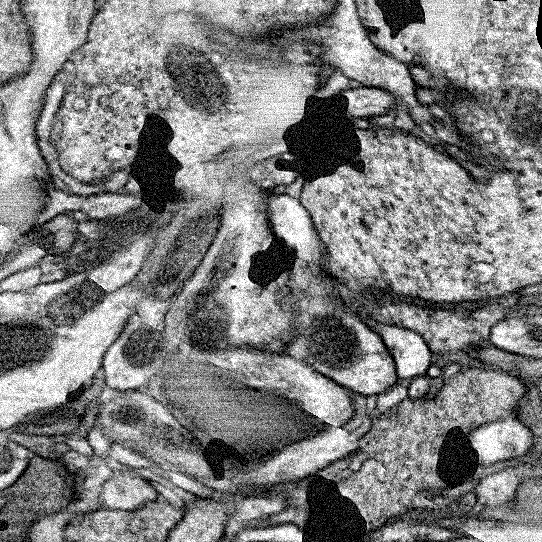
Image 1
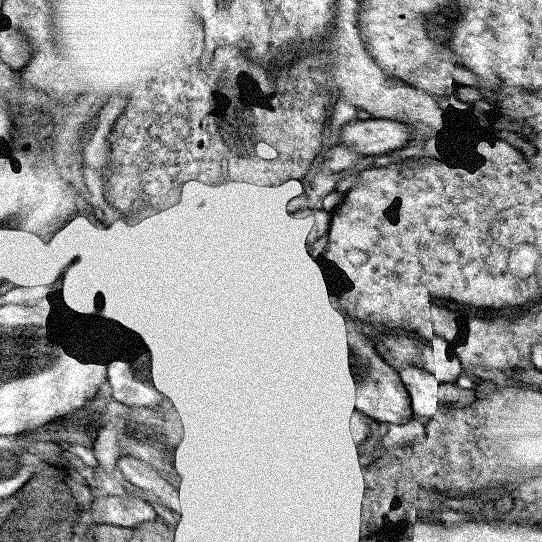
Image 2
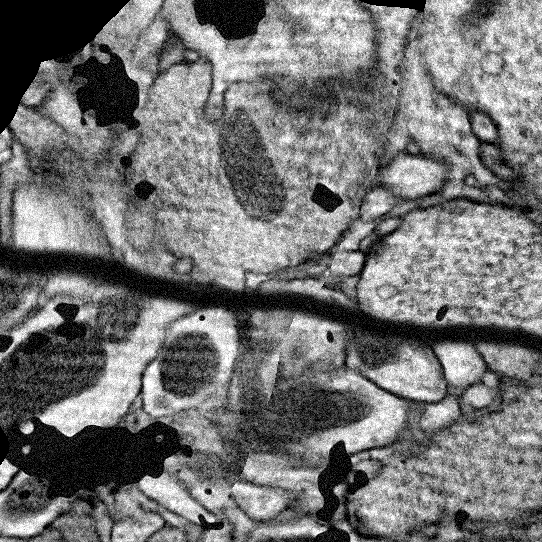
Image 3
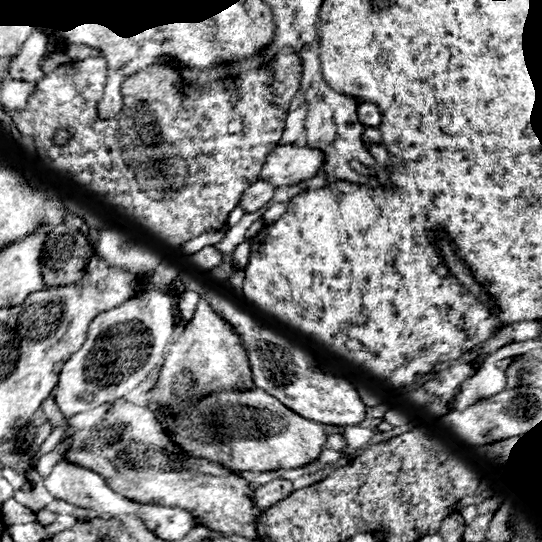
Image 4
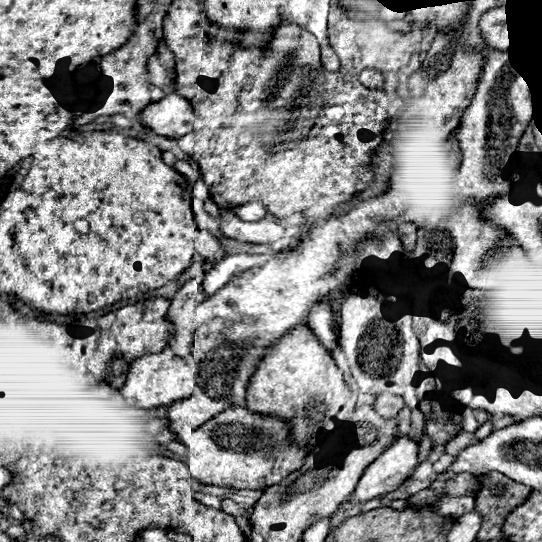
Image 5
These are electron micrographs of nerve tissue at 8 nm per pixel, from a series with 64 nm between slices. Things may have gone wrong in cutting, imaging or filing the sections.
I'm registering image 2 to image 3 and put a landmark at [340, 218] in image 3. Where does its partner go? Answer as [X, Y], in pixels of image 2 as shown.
[313, 143]

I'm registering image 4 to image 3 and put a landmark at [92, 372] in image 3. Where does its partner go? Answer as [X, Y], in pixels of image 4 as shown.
[1, 367]

